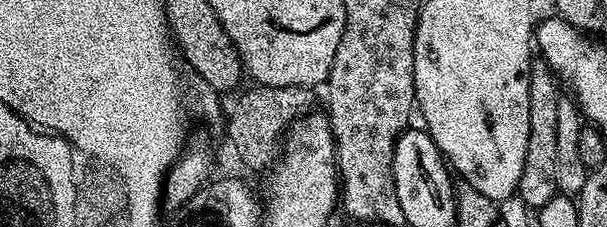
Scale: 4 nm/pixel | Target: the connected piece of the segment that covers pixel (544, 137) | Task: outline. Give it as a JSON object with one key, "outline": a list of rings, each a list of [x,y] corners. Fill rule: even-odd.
{"outline":[[[534,58],[529,63],[529,133],[527,134],[527,156],[523,158],[523,176],[519,178],[517,195],[530,210],[536,210],[547,206],[553,196],[558,195],[555,176],[555,153],[558,141],[558,105],[561,100],[559,92],[559,81],[549,69],[549,64],[540,58]]]}

